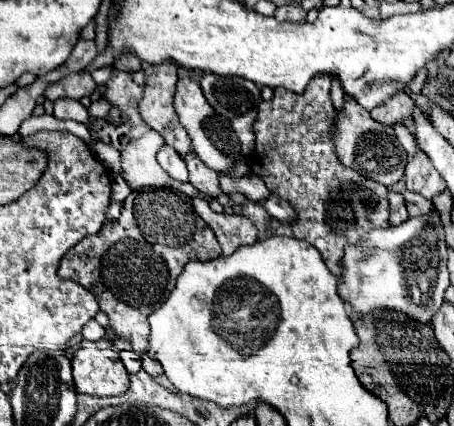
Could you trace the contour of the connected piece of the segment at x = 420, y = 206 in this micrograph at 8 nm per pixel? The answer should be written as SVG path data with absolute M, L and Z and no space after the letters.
M401 191L403 199L405 199L405 207L409 211L409 215L427 215L433 211L433 203L417 193L411 193L411 191Z

